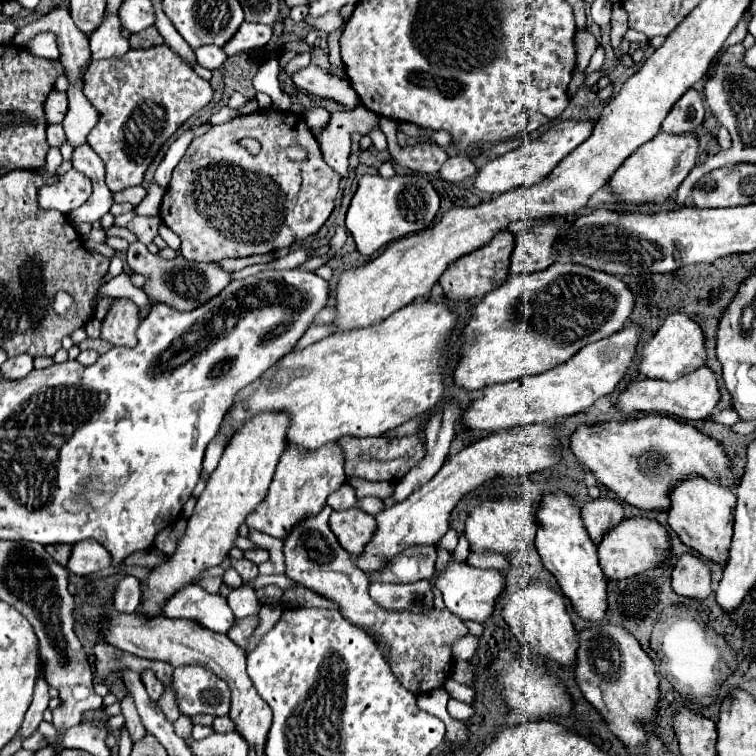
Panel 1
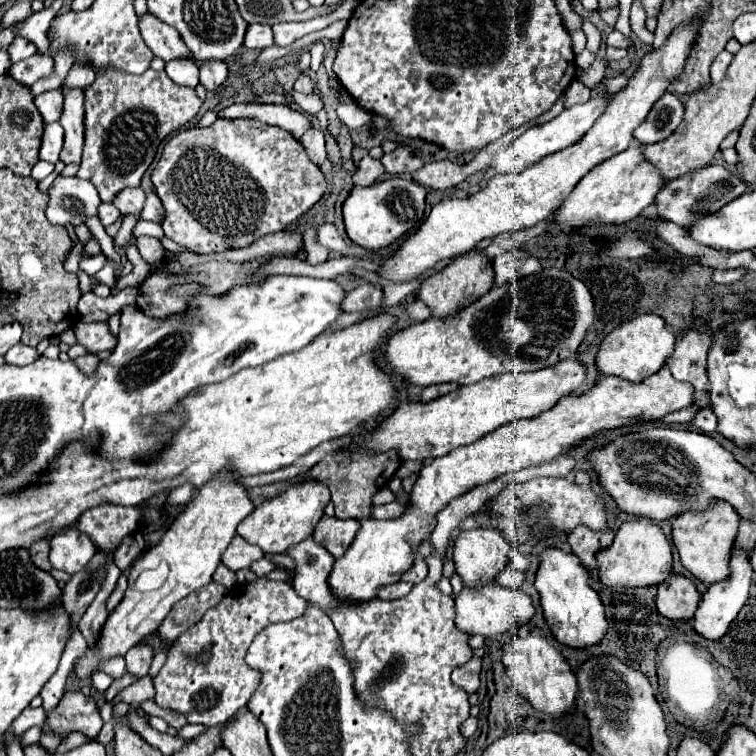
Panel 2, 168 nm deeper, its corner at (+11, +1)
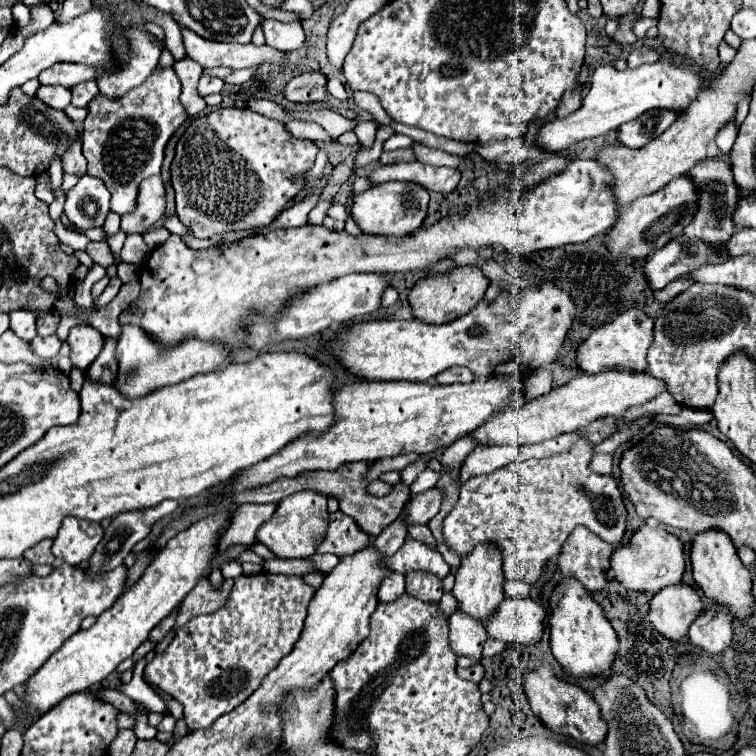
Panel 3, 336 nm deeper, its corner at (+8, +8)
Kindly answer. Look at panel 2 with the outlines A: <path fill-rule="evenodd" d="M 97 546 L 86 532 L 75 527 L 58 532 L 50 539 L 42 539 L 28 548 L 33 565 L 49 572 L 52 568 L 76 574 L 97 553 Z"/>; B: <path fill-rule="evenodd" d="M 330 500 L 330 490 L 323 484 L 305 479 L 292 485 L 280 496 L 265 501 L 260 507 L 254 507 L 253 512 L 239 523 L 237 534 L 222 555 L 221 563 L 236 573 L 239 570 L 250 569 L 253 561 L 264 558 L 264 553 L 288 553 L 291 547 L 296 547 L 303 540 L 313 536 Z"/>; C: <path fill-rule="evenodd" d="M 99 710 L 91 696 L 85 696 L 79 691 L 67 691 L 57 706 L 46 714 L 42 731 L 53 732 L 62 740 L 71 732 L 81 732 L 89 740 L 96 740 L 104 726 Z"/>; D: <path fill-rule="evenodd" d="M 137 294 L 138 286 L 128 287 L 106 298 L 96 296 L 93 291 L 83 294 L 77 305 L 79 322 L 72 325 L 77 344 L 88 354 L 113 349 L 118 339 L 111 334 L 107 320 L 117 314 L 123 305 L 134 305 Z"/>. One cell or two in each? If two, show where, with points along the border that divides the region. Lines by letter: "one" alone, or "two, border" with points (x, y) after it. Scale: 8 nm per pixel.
A: two, border (50, 539), (48, 560), (52, 567)
B: two, border (237, 534), (244, 537), (251, 544), (256, 545), (263, 553)
C: one
D: two, border (79, 322), (104, 321), (106, 323)

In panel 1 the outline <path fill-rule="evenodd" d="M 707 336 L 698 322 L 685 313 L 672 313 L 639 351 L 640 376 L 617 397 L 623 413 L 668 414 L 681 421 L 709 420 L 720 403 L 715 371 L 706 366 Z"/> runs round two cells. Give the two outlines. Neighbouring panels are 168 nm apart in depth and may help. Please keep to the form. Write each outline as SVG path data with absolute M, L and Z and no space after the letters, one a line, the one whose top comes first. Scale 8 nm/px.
M672 313L639 351L639 372L641 376L652 379L674 381L705 367L708 357L707 336L702 326L685 313Z
M711 367L696 369L674 381L663 381L646 376L638 376L617 397L617 405L623 413L632 415L637 412L645 414L668 414L681 421L693 422L709 420L720 403L719 381Z

